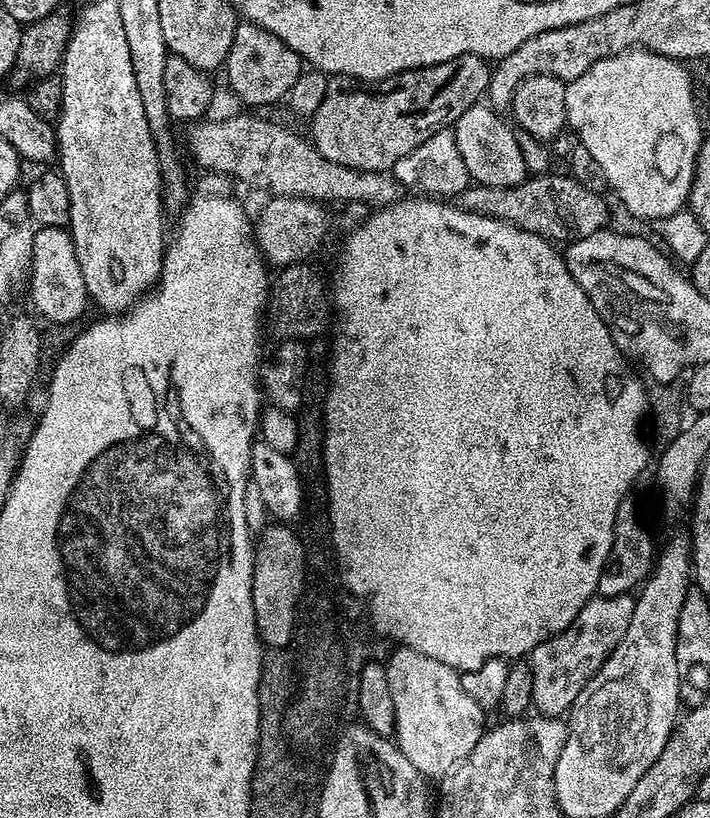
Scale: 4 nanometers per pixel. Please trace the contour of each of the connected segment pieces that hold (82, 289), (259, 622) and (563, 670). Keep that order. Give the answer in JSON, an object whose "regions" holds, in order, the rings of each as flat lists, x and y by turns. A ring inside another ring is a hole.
{"regions":[[[37,227,36,237,34,238,34,246,32,247,32,263,30,265,30,280,32,278,32,304,45,316,48,320,53,320,56,324,68,324,71,320,76,320,84,312,84,307,89,307,88,291,86,290,86,282,82,282,82,266,78,266,78,254,74,254,74,242,72,234,68,228,42,228]],[[270,524,262,534,262,547,259,545,253,553,252,568,251,594,255,626,263,645,277,648,288,644,300,578,301,550,300,544,293,540,292,528,286,524]],[[595,595,582,606,578,618,564,632,552,636,546,642,539,644,530,654,532,677,534,678,534,692,532,694,532,708,539,715,563,717,572,707,572,703,582,694,582,690,598,674,600,667,610,658,610,654,622,642,626,630,630,626,630,618,634,618,635,599,627,596,602,596]]]}

